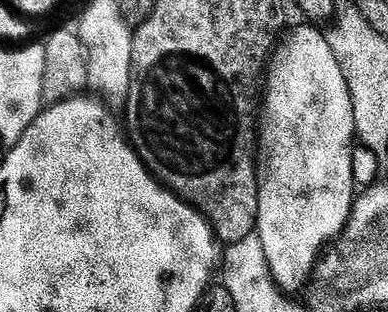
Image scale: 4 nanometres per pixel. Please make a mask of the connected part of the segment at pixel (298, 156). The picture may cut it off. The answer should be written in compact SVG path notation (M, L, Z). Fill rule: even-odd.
M305 24L282 34L270 56L265 75L267 96L261 99L263 124L259 127L257 146L257 163L261 170L258 172L259 208L255 225L271 276L283 289L304 286L324 245L337 239L343 231L357 195L351 161L357 136L349 85L341 73L332 43L330 45L319 30L311 27L312 24Z

